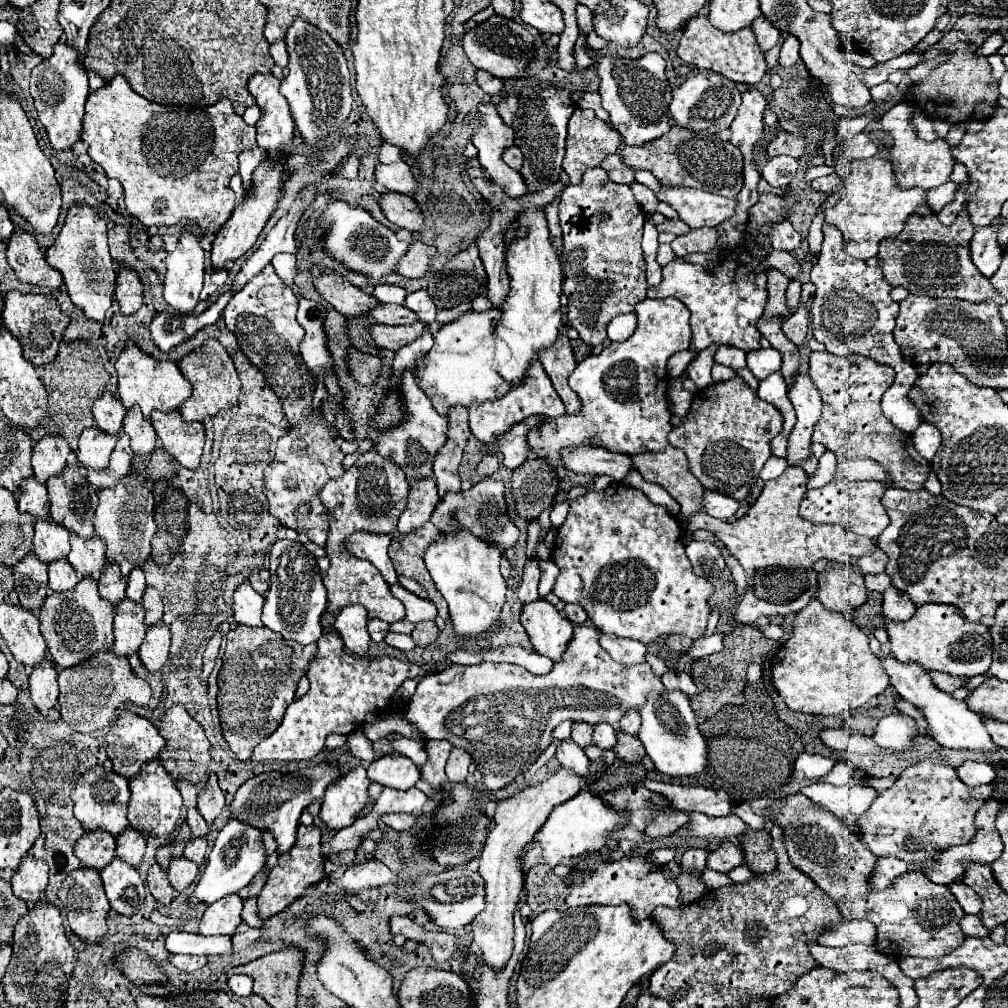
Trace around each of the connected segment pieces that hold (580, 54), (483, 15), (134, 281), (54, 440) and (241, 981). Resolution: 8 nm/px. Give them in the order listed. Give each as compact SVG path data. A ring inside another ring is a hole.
M579 37L579 39L577 39L577 43L575 43L575 51L577 51L577 57L575 57L575 63L577 63L577 65L575 65L575 67L583 73L583 71L593 63L593 61L589 61L589 57L587 57L585 49L581 49L581 41L583 41L583 37Z
M487 7L487 9L483 9L483 11L479 11L477 15L473 15L467 23L465 23L465 29L469 31L469 29L473 29L473 27L477 27L479 23L483 23L483 21L487 21L489 17L493 15L493 9L491 7Z
M125 263L117 265L117 285L115 285L115 297L121 305L123 315L135 313L143 305L143 283L135 269L131 269Z
M47 435L41 441L37 441L33 445L33 457L31 457L35 477L41 483L45 483L49 477L53 477L53 473L59 473L65 467L67 455L69 455L69 443L65 437Z
M233 975L233 977L229 977L227 985L229 985L229 991L231 991L233 995L237 995L237 997L247 997L247 995L251 995L251 985L253 985L253 981L251 981L247 975Z

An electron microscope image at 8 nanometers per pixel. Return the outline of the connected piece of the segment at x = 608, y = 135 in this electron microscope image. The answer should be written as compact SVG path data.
M575 107L573 115L569 119L569 135L567 135L565 159L563 159L563 169L569 175L569 183L581 181L583 173L587 169L591 169L591 167L597 167L607 155L619 153L621 151L621 143L623 143L621 135L615 129L611 129L609 125L605 125L603 121L599 121L593 111Z

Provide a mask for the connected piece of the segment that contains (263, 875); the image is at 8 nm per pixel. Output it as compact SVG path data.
M264 866L250 882L251 890L249 891L249 897L259 896L268 879L268 875L269 871L266 871Z

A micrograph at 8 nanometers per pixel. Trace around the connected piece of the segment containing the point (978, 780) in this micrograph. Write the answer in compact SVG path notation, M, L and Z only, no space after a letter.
M965 761L957 767L957 775L965 785L977 787L991 783L995 779L995 771L989 763L979 763L979 761Z

